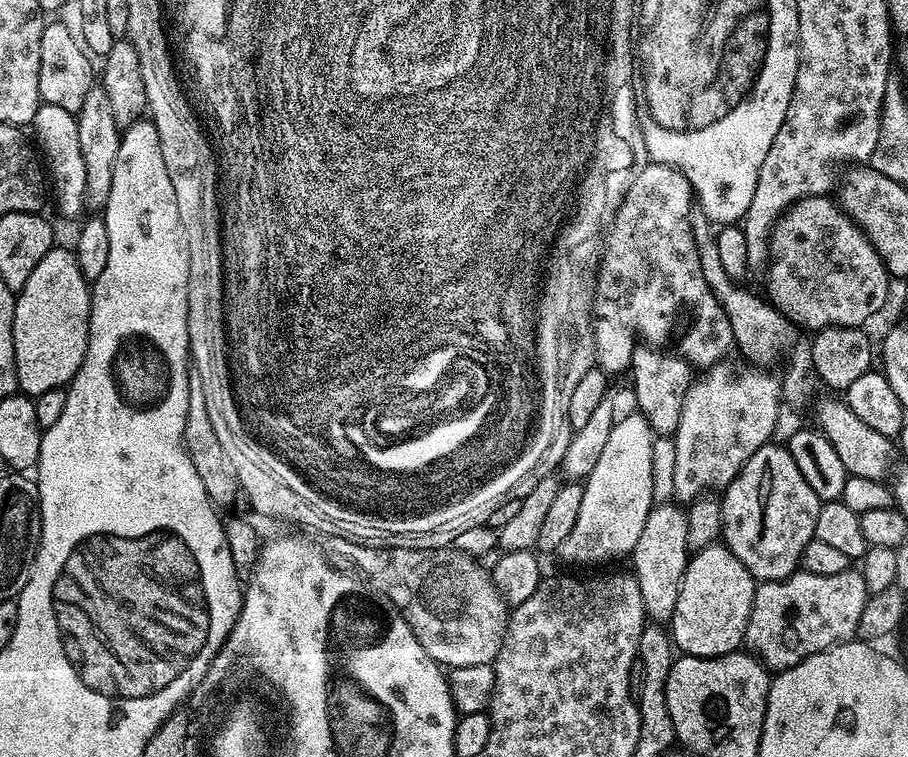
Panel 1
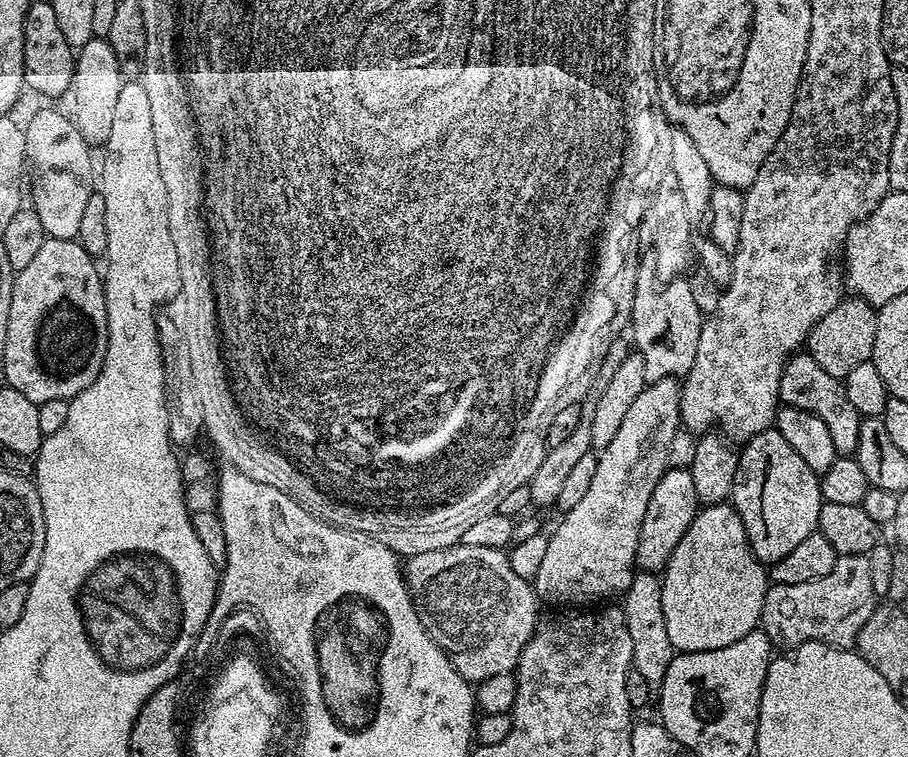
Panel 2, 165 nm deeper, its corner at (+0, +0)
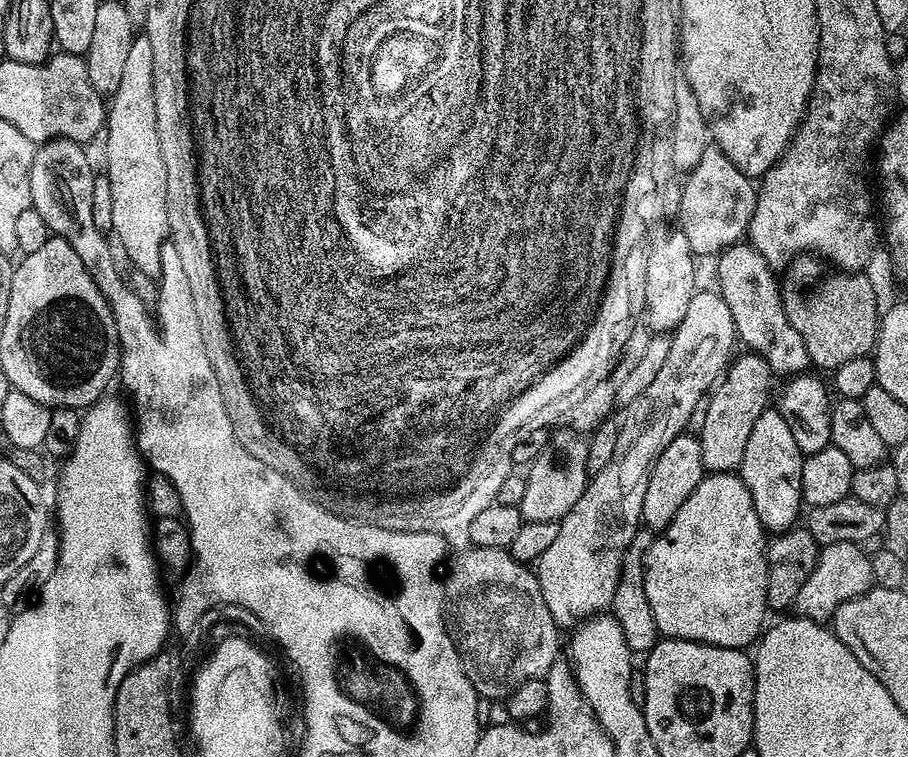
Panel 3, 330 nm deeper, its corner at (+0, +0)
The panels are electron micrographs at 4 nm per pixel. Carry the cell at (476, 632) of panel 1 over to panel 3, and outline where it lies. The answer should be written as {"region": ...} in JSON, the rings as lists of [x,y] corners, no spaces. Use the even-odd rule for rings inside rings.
{"region":[[[475,546],[465,547],[465,552],[460,552],[456,557],[451,557],[448,568],[448,580],[443,581],[444,595],[446,597],[446,630],[452,635],[452,640],[456,644],[456,649],[460,655],[460,661],[462,666],[466,670],[466,674],[470,678],[470,682],[474,686],[476,695],[488,700],[500,700],[511,696],[514,689],[519,684],[524,684],[528,680],[539,680],[547,677],[550,666],[556,659],[558,659],[559,650],[562,648],[562,640],[560,644],[560,635],[562,635],[561,629],[554,622],[554,618],[550,614],[549,607],[546,606],[546,598],[542,598],[542,590],[540,584],[536,580],[535,571],[527,564],[520,564],[515,558],[513,558],[511,551],[502,548],[477,548]]]}

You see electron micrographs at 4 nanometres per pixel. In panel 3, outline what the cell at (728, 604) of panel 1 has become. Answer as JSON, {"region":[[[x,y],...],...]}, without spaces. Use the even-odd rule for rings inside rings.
{"region":[[[714,472],[705,475],[704,479],[698,482],[694,494],[690,494],[690,498],[686,498],[686,502],[682,502],[678,514],[674,514],[672,521],[653,539],[652,545],[648,548],[644,559],[644,585],[646,586],[646,602],[650,602],[650,610],[654,610],[656,630],[661,637],[673,640],[697,640],[701,646],[713,648],[744,650],[747,649],[748,643],[751,645],[761,635],[762,629],[765,627],[764,612],[769,611],[766,529],[764,523],[758,518],[758,510],[754,510],[754,498],[750,498],[750,490],[746,490],[744,481],[736,472]]]}

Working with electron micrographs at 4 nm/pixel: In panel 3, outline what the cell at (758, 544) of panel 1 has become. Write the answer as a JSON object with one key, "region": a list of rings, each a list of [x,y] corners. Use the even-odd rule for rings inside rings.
{"region":[[[769,406],[762,414],[758,414],[758,422],[754,422],[754,430],[750,430],[750,439],[746,442],[746,454],[742,454],[742,462],[738,475],[744,481],[746,490],[750,490],[750,498],[754,498],[754,510],[758,510],[758,518],[764,523],[769,533],[787,532],[797,523],[796,515],[802,512],[802,466],[805,453],[800,451],[798,442],[794,442],[794,434],[790,426],[786,426],[786,418],[782,418],[779,407]]]}

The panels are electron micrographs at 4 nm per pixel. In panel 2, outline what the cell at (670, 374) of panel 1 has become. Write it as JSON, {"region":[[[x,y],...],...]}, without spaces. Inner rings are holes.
{"region":[[[684,278],[669,280],[657,292],[644,288],[636,297],[631,297],[632,340],[636,343],[633,344],[635,351],[642,354],[647,383],[683,378],[687,376],[690,366],[694,366],[705,317],[702,312],[700,316],[700,304],[686,281]]]}

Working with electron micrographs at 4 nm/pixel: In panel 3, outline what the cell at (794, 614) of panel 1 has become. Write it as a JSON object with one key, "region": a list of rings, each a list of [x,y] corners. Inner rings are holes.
{"region":[[[850,542],[823,545],[810,578],[806,578],[802,590],[798,590],[794,605],[795,615],[805,620],[831,621],[842,602],[850,602],[850,598],[858,598],[873,587],[872,558],[867,551],[864,553],[864,550],[861,545]]]}

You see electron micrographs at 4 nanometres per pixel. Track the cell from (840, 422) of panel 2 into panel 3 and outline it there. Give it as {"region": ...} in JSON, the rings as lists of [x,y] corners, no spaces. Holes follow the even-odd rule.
{"region":[[[751,243],[731,244],[719,256],[715,257],[716,284],[718,295],[730,306],[730,314],[734,318],[734,326],[738,340],[747,351],[756,355],[770,366],[777,377],[787,378],[807,373],[810,368],[808,351],[802,346],[802,337],[794,326],[790,326],[790,318],[786,318],[784,303],[780,297],[780,284],[777,273],[758,254]]]}

